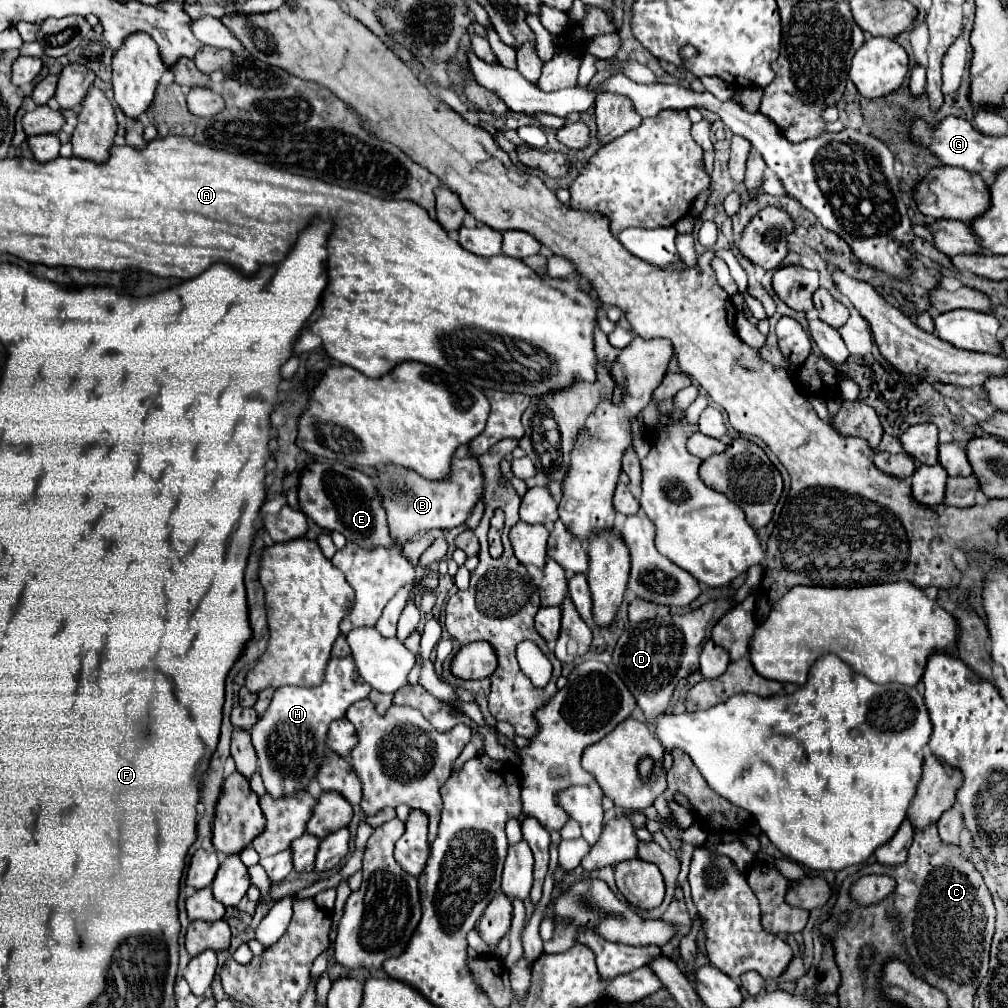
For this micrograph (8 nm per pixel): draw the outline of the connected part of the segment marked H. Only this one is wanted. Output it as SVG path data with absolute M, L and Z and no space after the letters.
M346 656L328 662L326 678L318 688L284 686L274 692L268 710L250 730L258 754L260 776L270 796L292 796L310 786L326 756L326 732L330 722L344 718L348 706L356 700L368 698L370 690L370 684L358 676L352 656Z

